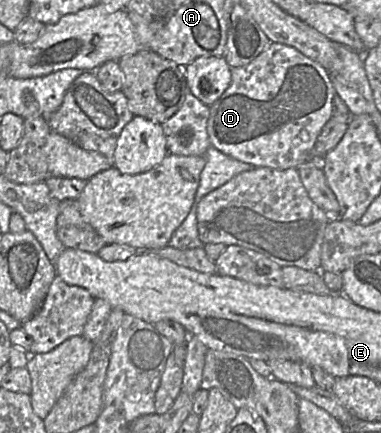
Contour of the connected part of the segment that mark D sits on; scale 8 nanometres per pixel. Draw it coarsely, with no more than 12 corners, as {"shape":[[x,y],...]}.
{"shape":[[270,43],[209,106],[211,147],[298,169],[333,116],[332,76]]}

